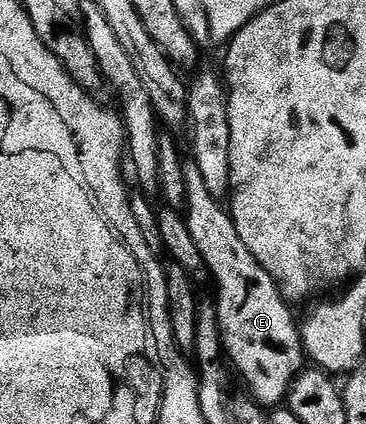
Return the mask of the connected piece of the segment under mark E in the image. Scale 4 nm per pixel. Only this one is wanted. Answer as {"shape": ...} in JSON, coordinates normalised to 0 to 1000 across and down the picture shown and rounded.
{"shape":[[[525,382],[500,384],[497,408],[508,413],[503,507],[514,552],[525,552],[525,571],[536,571],[536,583],[546,587],[546,608],[557,608],[571,658],[577,663],[585,658],[585,670],[596,677],[590,743],[615,837],[623,849],[628,840],[631,861],[639,856],[650,866],[653,882],[672,894],[672,906],[683,913],[680,932],[708,955],[760,953],[768,943],[773,950],[790,936],[792,910],[803,903],[806,889],[831,868],[831,858],[825,858],[831,823],[820,774],[806,762],[801,741],[792,738],[795,719],[754,675],[746,656],[710,627],[710,618],[699,618],[699,608],[689,608],[689,590],[678,590],[678,580],[667,580],[656,552],[645,552],[639,517],[628,512],[626,498],[609,483],[607,491],[596,483],[604,479],[593,465],[568,458],[568,439],[557,439],[557,420],[546,420],[546,401],[536,389]]]}

